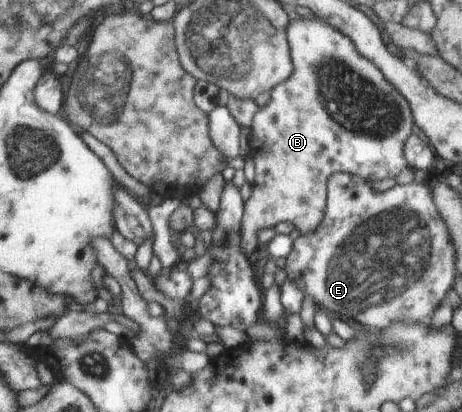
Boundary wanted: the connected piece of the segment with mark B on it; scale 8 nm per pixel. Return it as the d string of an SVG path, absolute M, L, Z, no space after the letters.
M295 18L293 25L289 25L289 45L293 45L293 77L270 90L269 101L257 109L249 125L249 151L253 151L253 155L261 153L261 157L269 155L279 159L279 169L275 169L277 173L273 181L267 181L269 177L265 177L265 183L257 183L257 179L252 183L251 194L245 201L243 217L239 221L239 249L250 256L257 250L257 233L261 229L289 221L302 236L320 227L329 175L345 172L371 182L394 178L407 167L402 149L411 129L410 107L382 71L377 66L373 69L373 63L360 54L352 39L319 19Z

